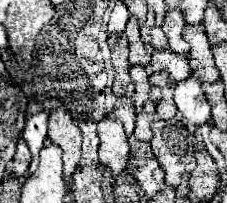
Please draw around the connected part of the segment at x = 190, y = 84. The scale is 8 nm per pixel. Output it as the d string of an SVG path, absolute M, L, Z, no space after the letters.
M187 77L175 85L175 105L183 117L193 117L199 123L205 123L211 117L211 107L195 77Z

